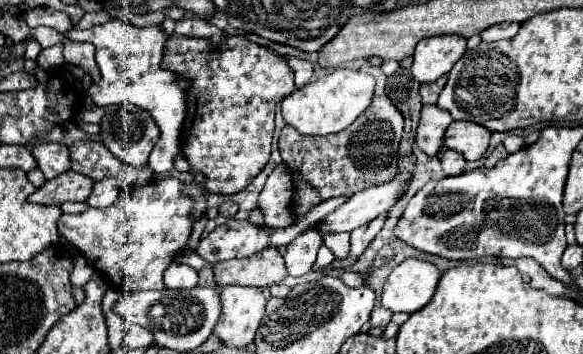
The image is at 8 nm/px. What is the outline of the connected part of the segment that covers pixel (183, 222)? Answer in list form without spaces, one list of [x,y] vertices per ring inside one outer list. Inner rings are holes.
[[[179,179],[153,181],[145,187],[123,189],[109,207],[89,207],[81,215],[61,215],[59,233],[75,245],[95,269],[107,273],[119,289],[161,291],[163,271],[175,261],[177,253],[189,247],[193,205],[195,201],[183,193]]]

